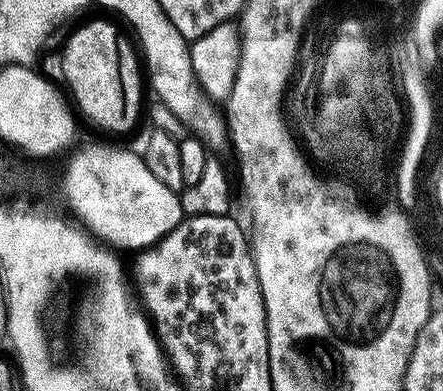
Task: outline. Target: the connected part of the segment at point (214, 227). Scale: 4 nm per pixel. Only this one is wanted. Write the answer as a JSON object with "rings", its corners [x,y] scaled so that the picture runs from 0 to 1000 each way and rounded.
{"rings":[[[519,547],[492,550],[490,555],[472,555],[470,550],[424,550],[406,565],[397,581],[357,621],[343,624],[341,632],[327,632],[321,642],[302,655],[305,662],[305,714],[300,703],[300,724],[314,731],[314,754],[323,762],[321,783],[327,788],[330,803],[336,808],[339,824],[345,829],[345,847],[354,862],[381,862],[395,867],[409,847],[400,841],[440,841],[440,831],[458,831],[454,841],[481,841],[485,862],[463,862],[463,867],[481,867],[481,877],[499,877],[499,887],[517,893],[517,908],[607,908],[607,872],[603,870],[603,793],[594,777],[594,742],[585,726],[585,701],[576,685],[576,657],[569,634],[562,629],[562,611],[549,604],[549,591],[540,583],[540,570],[530,560],[521,560]]]}

